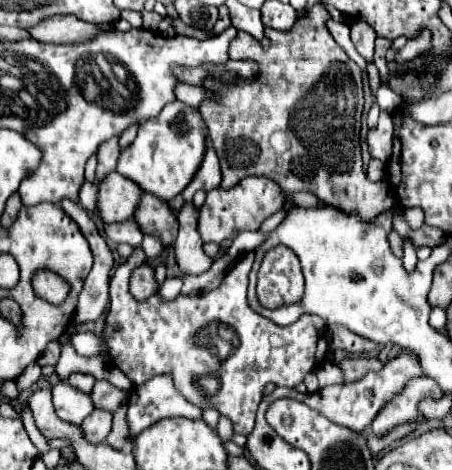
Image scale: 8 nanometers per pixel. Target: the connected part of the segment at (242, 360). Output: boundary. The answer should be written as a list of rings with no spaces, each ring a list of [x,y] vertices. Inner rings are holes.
[[[135,248],[131,258],[127,258],[115,270],[111,278],[111,308],[107,314],[105,330],[109,336],[109,360],[125,374],[129,380],[139,386],[145,380],[171,374],[175,378],[177,390],[199,408],[217,408],[219,414],[229,416],[237,434],[249,436],[255,426],[255,412],[263,398],[267,384],[293,388],[303,382],[305,374],[317,366],[317,348],[325,338],[325,322],[315,316],[301,316],[291,326],[277,326],[269,318],[257,314],[247,304],[247,276],[253,266],[253,252],[239,258],[231,270],[225,274],[219,288],[205,294],[179,294],[175,300],[165,302],[159,294],[149,296],[149,300],[135,300],[129,292],[129,278],[132,270],[147,260],[141,248]],[[111,326],[119,326],[119,332],[113,332]]]

